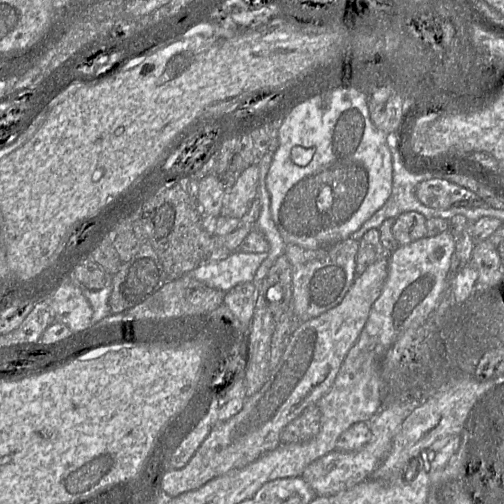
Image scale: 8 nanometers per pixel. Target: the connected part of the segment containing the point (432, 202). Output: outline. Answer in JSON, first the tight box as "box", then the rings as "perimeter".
{"box":[415,178,490,209],"perimeter":[[[438,178],[420,182],[415,187],[415,195],[423,205],[436,209],[490,207],[472,191]]]}

